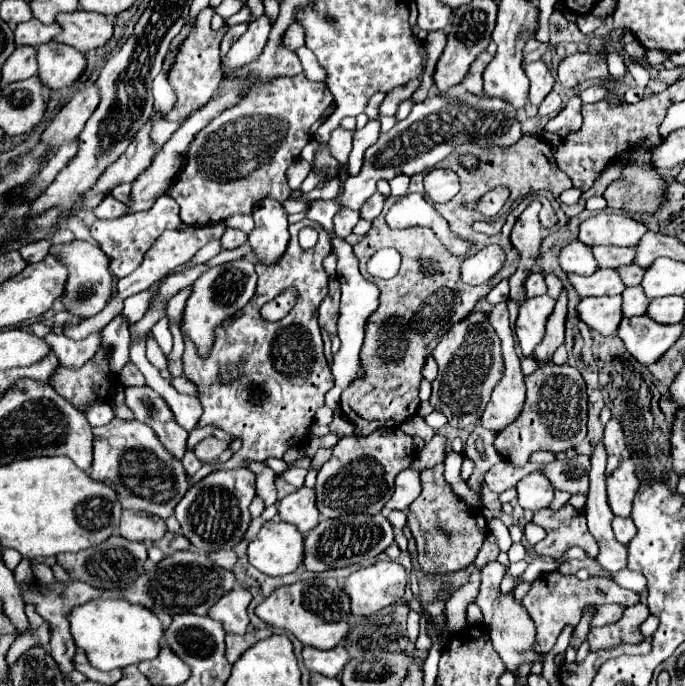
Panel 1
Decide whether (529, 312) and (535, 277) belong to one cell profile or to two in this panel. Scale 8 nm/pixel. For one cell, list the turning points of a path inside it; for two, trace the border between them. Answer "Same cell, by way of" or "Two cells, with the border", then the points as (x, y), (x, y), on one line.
Two cells, with the border (527, 298), (543, 296), (544, 294), (548, 293)

